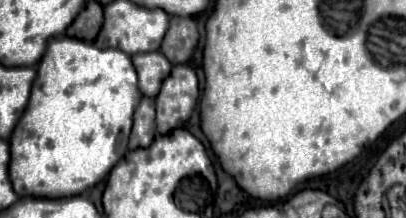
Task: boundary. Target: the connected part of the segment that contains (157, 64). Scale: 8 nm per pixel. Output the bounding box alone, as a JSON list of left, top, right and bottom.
[131,52,171,98]

